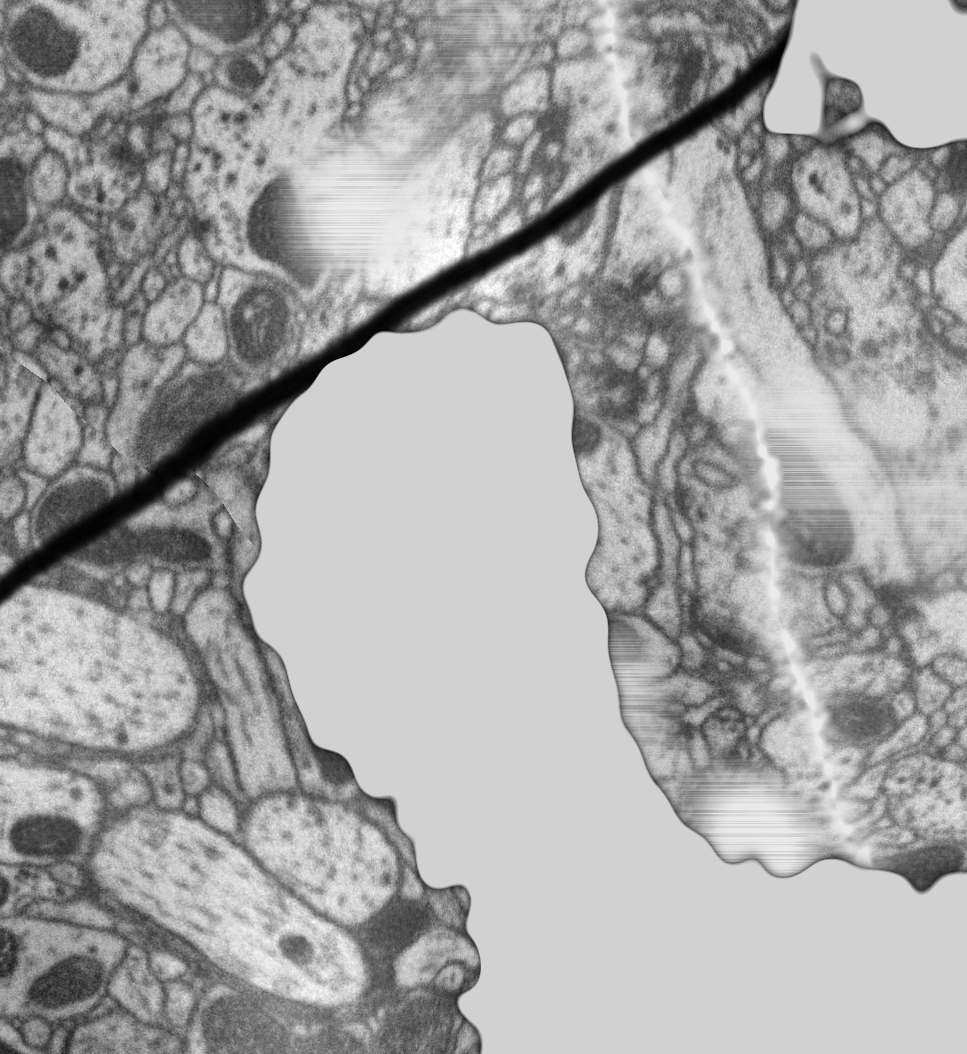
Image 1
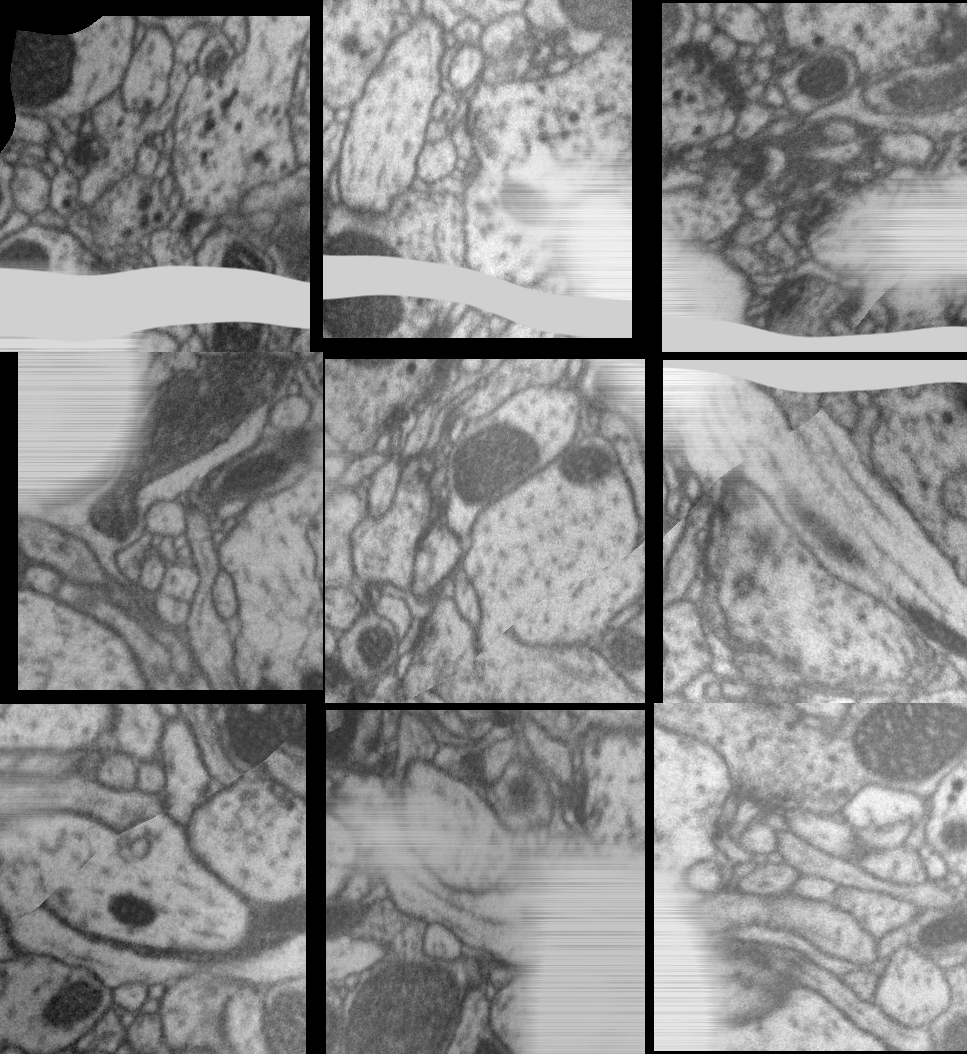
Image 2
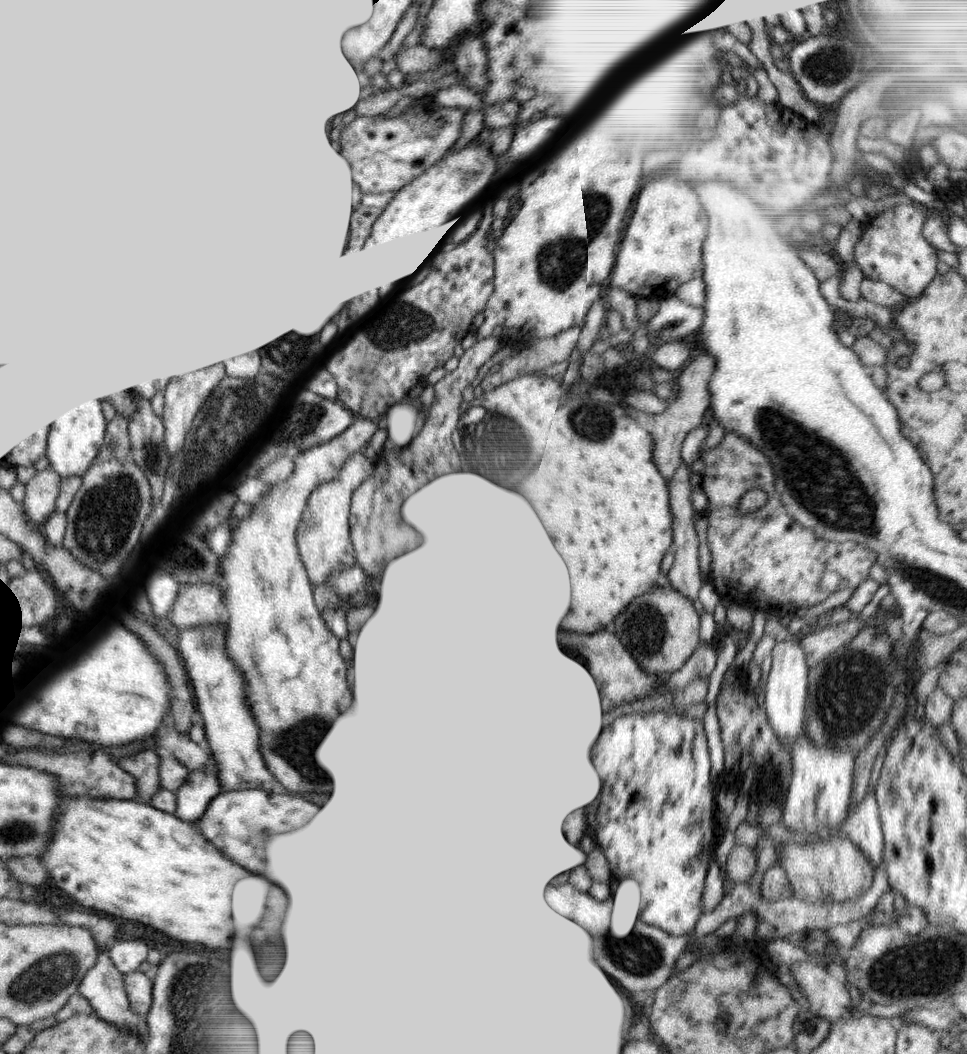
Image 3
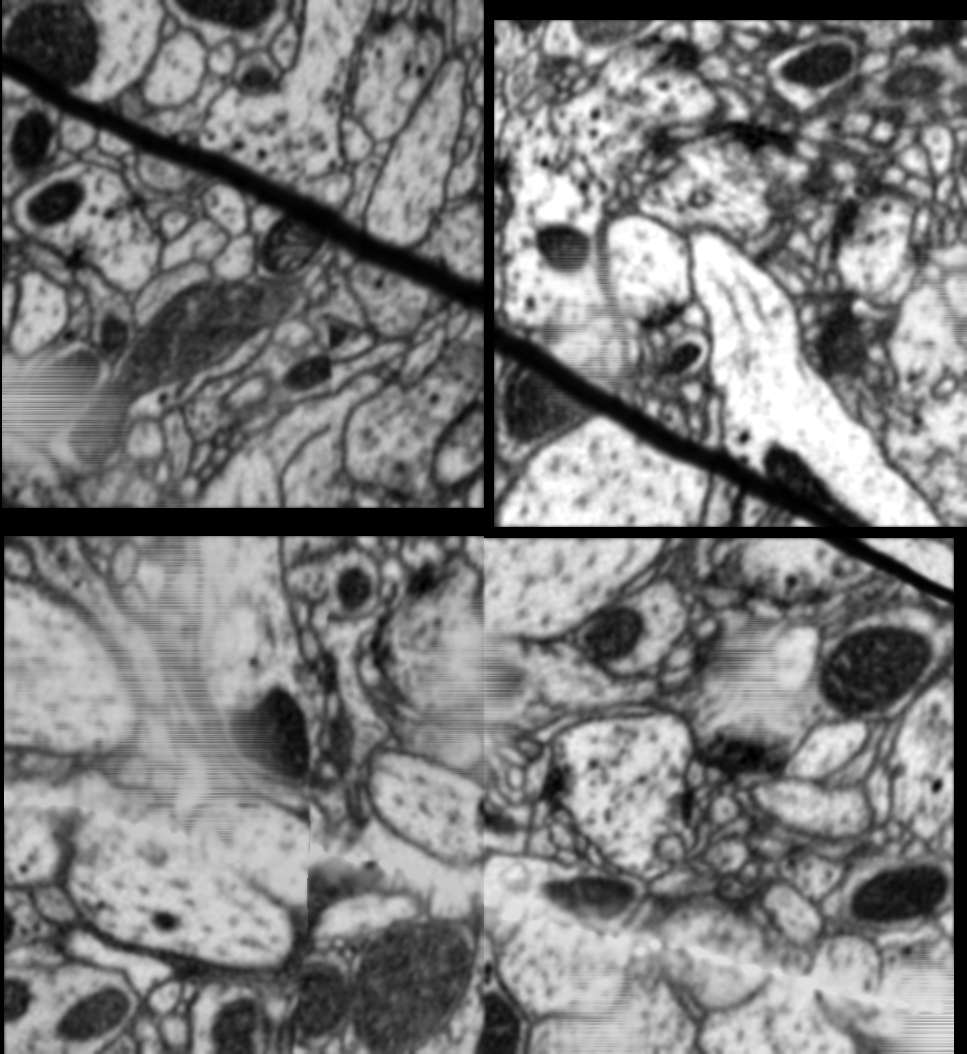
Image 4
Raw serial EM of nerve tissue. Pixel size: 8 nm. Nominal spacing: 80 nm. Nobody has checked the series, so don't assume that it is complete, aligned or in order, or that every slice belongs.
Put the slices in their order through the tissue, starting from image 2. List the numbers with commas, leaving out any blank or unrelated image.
2, 4, 3, 1

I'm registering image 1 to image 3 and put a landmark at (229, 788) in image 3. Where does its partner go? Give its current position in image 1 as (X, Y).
(254, 787)

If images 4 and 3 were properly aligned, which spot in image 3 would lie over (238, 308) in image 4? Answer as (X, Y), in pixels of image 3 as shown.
(258, 398)

